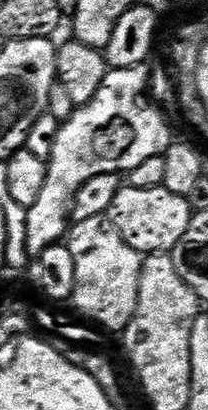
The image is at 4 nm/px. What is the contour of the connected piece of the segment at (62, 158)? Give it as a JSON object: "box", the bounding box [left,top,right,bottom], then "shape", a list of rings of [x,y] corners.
{"box":[27,67,173,257],"shape":[[[117,67],[108,70],[97,95],[59,124],[53,153],[47,160],[45,185],[36,203],[27,208],[27,254],[34,257],[60,242],[68,234],[71,200],[77,189],[101,173],[126,173],[137,169],[149,157],[162,155],[173,142],[163,115],[146,99],[147,70],[142,67]]]}

